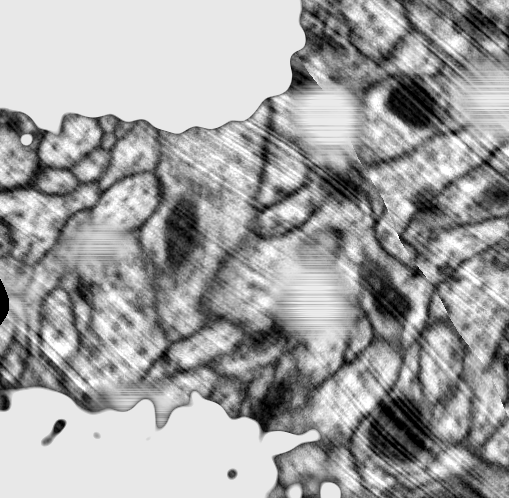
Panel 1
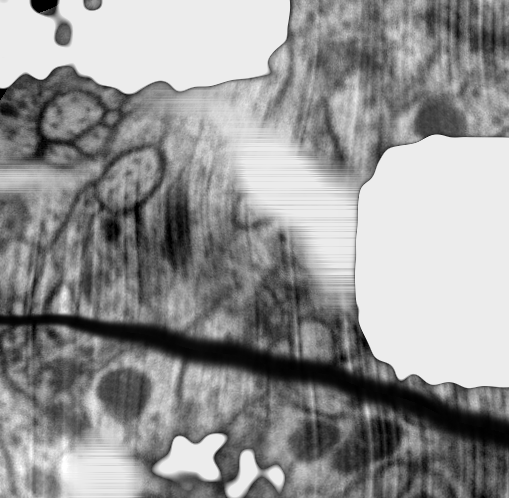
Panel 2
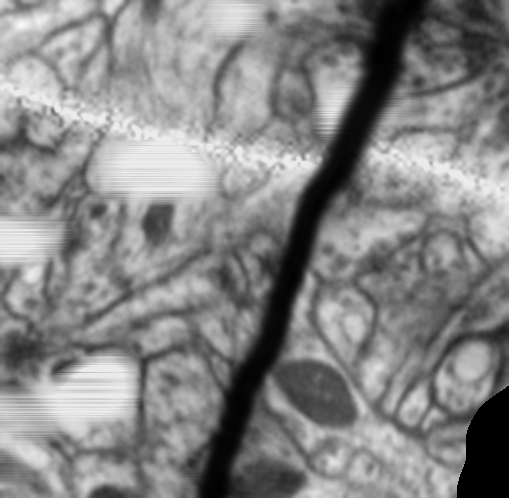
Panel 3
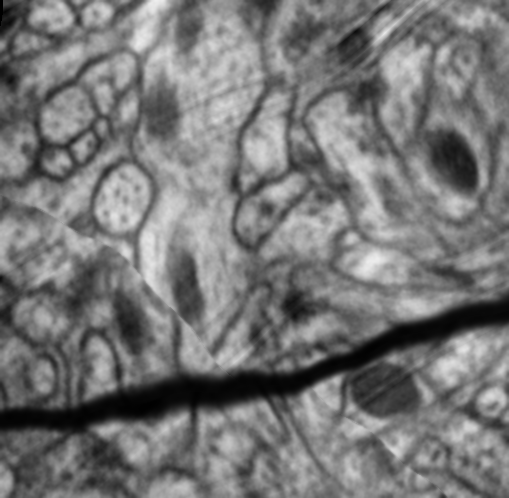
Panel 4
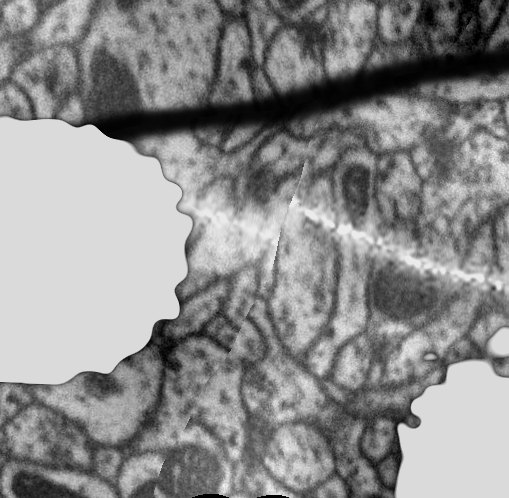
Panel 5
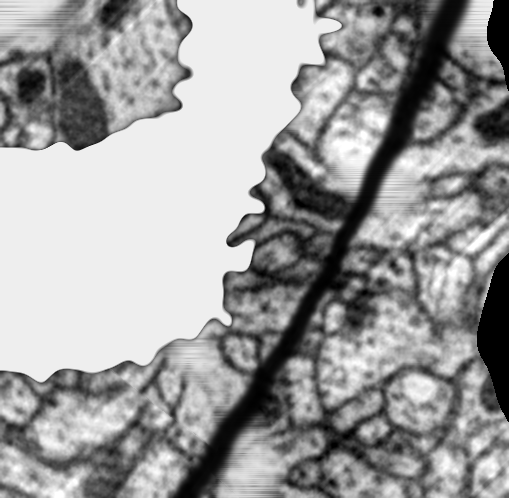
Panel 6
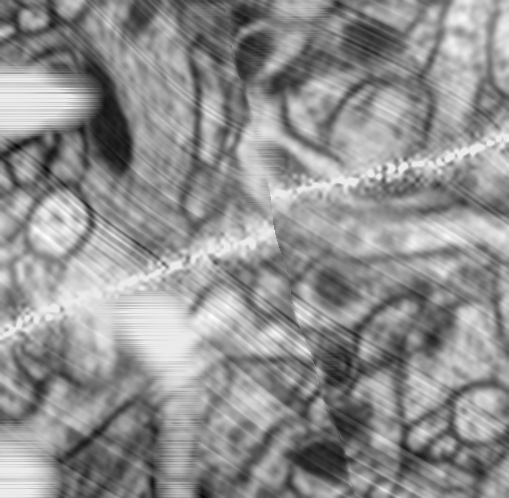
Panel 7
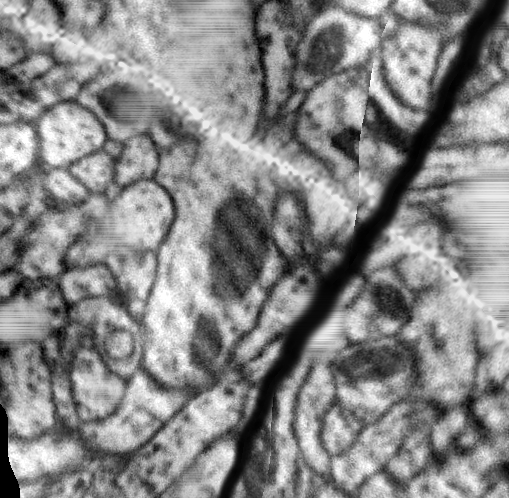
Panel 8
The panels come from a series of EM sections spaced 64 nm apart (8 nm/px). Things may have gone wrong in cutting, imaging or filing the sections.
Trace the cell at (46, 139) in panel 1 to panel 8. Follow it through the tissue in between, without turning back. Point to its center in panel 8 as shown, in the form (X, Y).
(74, 131)

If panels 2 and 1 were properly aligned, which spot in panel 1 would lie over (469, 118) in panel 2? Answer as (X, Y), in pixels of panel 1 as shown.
(444, 99)

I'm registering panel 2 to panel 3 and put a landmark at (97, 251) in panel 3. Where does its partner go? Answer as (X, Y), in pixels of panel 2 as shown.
(124, 288)

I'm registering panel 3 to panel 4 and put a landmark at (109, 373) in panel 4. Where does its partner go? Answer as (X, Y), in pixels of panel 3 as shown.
(39, 277)

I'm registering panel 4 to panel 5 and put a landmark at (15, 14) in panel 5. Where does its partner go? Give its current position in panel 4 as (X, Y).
(91, 19)

